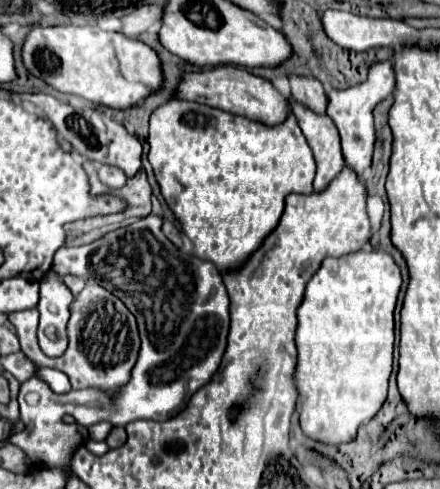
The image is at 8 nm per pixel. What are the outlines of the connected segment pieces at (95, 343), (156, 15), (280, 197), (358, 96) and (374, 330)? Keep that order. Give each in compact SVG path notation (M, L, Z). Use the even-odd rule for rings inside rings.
M98 283L86 285L86 289L72 301L70 319L68 319L70 343L68 343L68 349L64 351L64 355L60 355L56 359L44 355L38 347L39 312L36 308L8 313L8 319L16 327L22 351L38 367L52 367L52 369L66 373L72 383L72 389L86 389L86 387L118 389L120 385L124 385L130 379L130 369L134 367L138 349L140 349L136 319L124 307L124 303L120 299L116 299L116 295L112 295L108 289L100 287Z
M144 4L135 7L134 11L123 17L122 32L126 35L136 35L132 31L139 32L138 35L158 35L162 21L160 15L164 13L164 5Z
M174 99L152 113L148 143L148 161L154 169L162 197L178 219L184 235L194 243L192 255L214 263L220 275L238 271L248 261L248 255L260 249L260 243L264 243L278 225L288 193L312 193L316 169L314 157L292 115L280 125L266 127L210 105Z
M378 61L370 67L368 79L362 85L356 85L346 91L330 91L328 93L328 115L334 121L336 129L340 131L342 139L342 153L346 159L346 165L356 171L356 175L362 179L364 169L370 169L372 165L372 153L374 153L374 127L372 127L372 109L376 103L384 101L394 91L394 71L392 61Z
M356 251L344 257L328 257L324 259L322 267L316 271L316 275L310 279L306 293L304 293L304 301L298 307L298 327L296 327L296 349L298 349L298 361L296 361L296 375L294 375L294 383L296 383L296 391L298 397L302 397L300 401L300 429L306 437L318 441L318 443L326 443L326 445L344 445L350 443L356 437L358 427L362 425L362 421L370 421L372 415L376 415L376 411L380 411L380 407L384 405L386 393L388 393L388 377L392 371L392 345L394 345L394 307L396 307L396 299L398 299L398 291L402 285L402 277L400 277L400 269L396 267L394 259L388 253L382 251L372 251L372 253L364 253L364 251Z

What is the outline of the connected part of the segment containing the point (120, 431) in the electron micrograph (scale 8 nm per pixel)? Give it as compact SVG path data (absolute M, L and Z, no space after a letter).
M114 427L114 429L108 433L108 437L106 437L106 445L108 445L110 449L120 447L124 441L126 441L126 429L124 429L124 427Z

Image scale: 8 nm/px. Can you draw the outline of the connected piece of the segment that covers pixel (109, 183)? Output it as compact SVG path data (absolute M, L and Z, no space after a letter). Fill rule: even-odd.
M102 165L98 169L98 179L110 189L110 191L116 191L120 187L126 185L126 175L118 169L118 167L108 167L108 165Z

